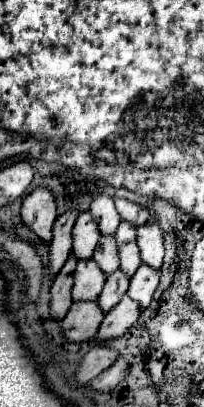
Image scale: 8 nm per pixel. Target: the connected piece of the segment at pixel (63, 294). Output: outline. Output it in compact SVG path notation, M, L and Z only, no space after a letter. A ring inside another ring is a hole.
M70 252L66 264L62 266L62 270L56 274L56 280L52 284L52 302L50 302L50 308L52 308L52 314L54 318L62 320L68 312L68 308L72 306L72 284L74 284L74 268L78 264L78 258Z

